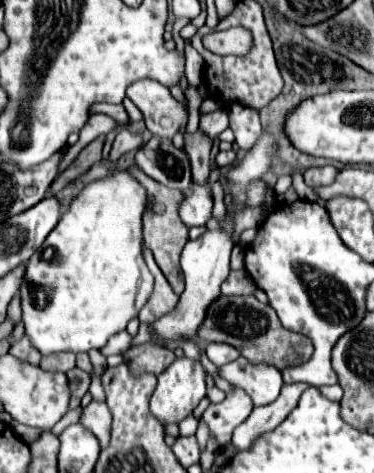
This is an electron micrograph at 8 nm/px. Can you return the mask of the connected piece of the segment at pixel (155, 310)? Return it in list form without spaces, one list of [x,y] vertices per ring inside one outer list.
[[[148,246],[142,248],[142,254],[144,254],[144,260],[152,272],[152,276],[154,276],[154,290],[152,290],[152,296],[148,298],[148,302],[144,304],[144,308],[140,310],[138,318],[140,318],[140,322],[152,322],[152,320],[158,320],[160,316],[168,314],[176,306],[178,296],[172,292],[168,280],[164,278],[160,268],[154,264],[154,256]]]

